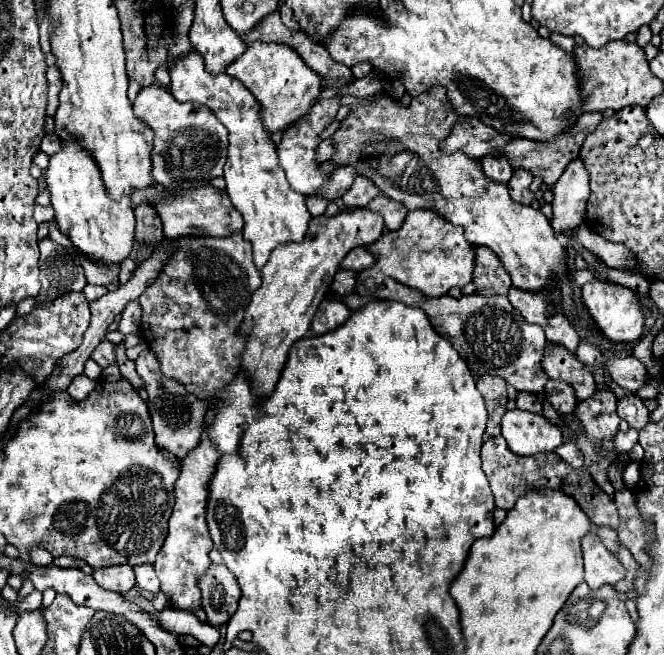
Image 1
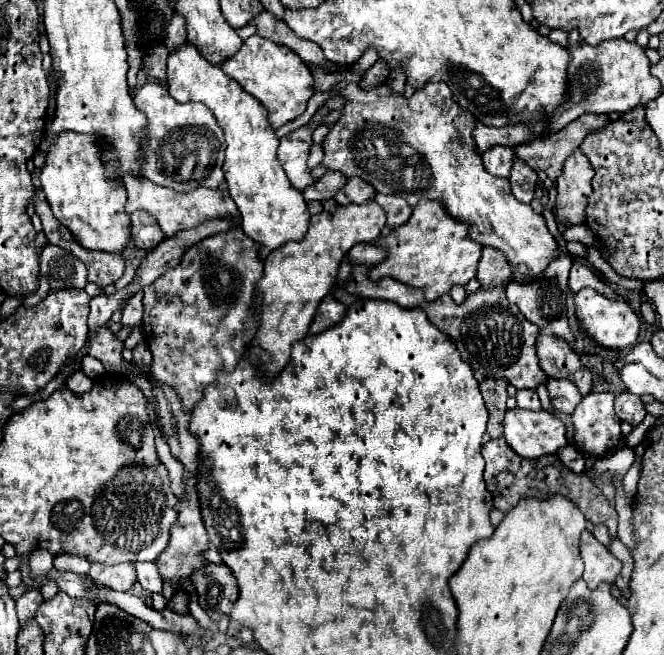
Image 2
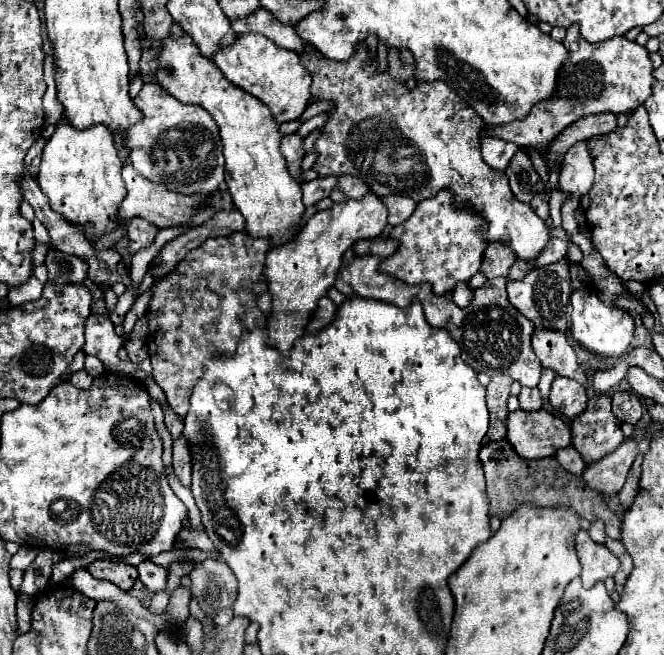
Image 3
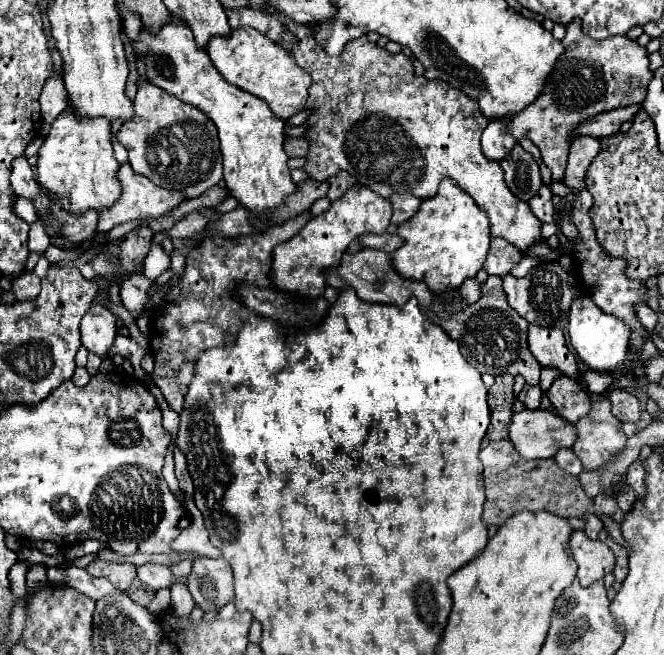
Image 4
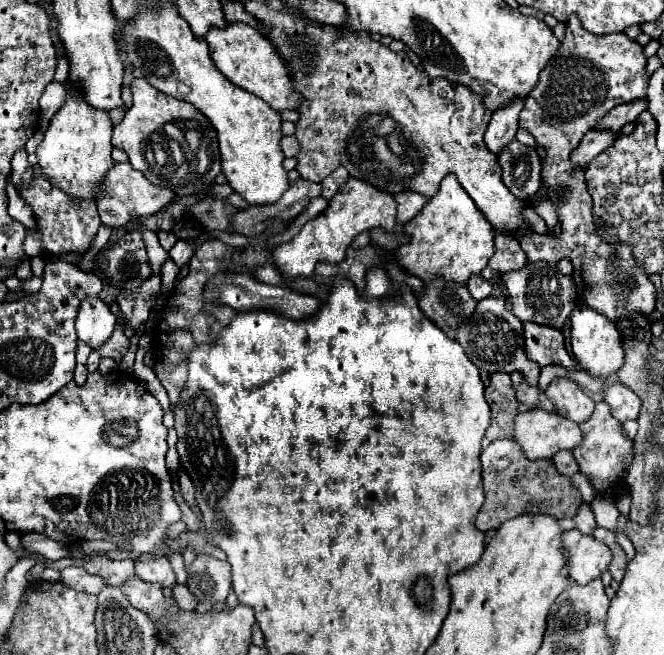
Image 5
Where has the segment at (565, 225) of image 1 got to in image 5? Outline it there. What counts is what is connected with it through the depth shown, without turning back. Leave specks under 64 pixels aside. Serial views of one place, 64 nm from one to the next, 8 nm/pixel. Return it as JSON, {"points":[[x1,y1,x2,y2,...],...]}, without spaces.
{"points":[[592,130,586,132,580,146,574,150,572,154,572,162,576,166,586,166,594,156,598,156,600,152,604,152,606,148,610,148,616,140,616,134,612,134,610,130]]}

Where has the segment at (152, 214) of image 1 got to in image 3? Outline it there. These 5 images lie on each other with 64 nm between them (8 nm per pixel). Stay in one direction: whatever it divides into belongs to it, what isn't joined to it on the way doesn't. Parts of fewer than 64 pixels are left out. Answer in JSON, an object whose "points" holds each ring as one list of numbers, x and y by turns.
{"points":[[130,220,128,226,128,248,130,254,136,254,142,248,148,248,154,242,158,228,154,224,148,224,146,220]]}

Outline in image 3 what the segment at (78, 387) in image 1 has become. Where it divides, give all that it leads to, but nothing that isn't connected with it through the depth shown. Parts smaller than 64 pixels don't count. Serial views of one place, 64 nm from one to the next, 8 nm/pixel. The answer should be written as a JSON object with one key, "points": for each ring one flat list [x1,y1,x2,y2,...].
{"points":[[78,370,70,376,70,382,78,388,90,388,92,386,92,376,86,370]]}

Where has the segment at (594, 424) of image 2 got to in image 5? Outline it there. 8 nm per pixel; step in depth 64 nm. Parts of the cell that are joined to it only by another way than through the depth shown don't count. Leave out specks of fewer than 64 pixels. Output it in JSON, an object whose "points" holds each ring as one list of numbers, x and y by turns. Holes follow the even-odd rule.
{"points":[[598,402,594,414,584,424,580,424,580,430,584,434,584,440,572,450,572,454,580,466,580,472,592,482,596,490,594,498,604,502,620,500,628,490,624,474,628,474,628,466,632,464,632,440,624,434,622,424,610,414,610,408,602,402],[618,464,622,468,620,472,616,470]]}

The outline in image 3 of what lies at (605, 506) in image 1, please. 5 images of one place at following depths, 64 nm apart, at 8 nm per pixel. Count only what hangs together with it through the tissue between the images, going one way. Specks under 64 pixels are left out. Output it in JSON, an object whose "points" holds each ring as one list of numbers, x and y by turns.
{"points":[[508,440,488,442,480,450,480,460,484,464,486,474,486,494,490,498,490,516,498,516,504,520,510,516,520,504,546,506,546,508,570,508,580,518,588,522,602,520,606,524,606,536,612,540,620,540,620,518,602,502,602,494,586,488,580,476,564,472,556,458,540,458,540,460,522,460,516,456,512,444]]}

